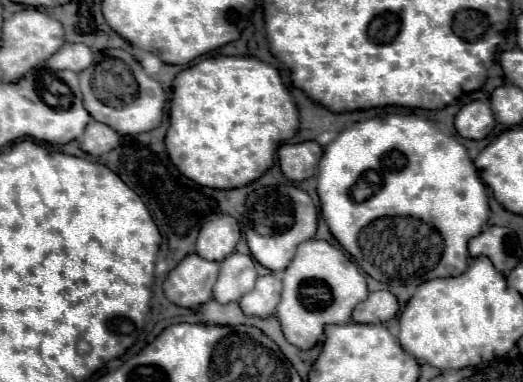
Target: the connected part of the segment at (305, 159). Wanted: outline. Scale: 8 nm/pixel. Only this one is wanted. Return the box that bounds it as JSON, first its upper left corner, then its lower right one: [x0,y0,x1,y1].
[278,141,322,181]

